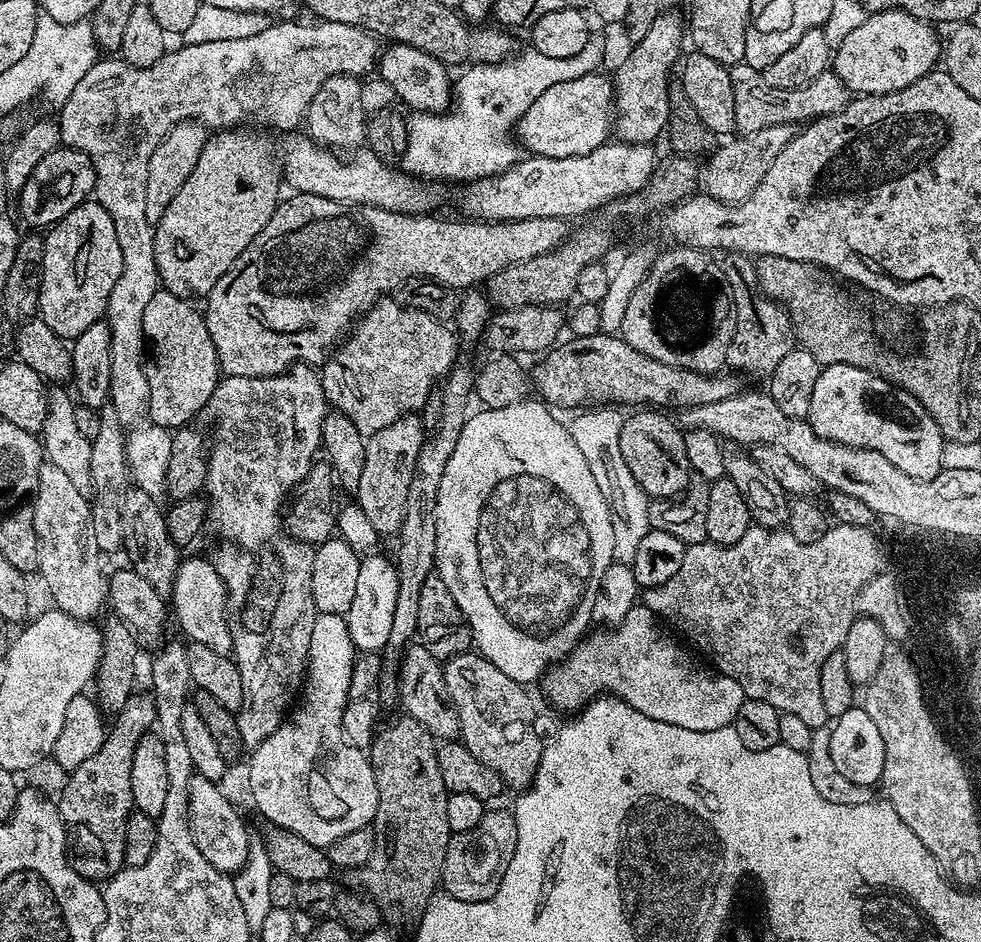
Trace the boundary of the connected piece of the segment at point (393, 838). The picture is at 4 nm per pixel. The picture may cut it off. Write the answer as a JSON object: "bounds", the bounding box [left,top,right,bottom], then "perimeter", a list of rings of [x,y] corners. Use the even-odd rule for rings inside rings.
{"bounds":[343,714,453,925],"perimeter":[[[400,714],[393,724],[385,728],[383,725],[372,740],[370,759],[378,786],[378,810],[374,821],[376,845],[366,866],[350,868],[343,873],[343,887],[373,900],[387,923],[389,920],[392,924],[415,925],[442,884],[440,875],[453,833],[450,822],[446,822],[446,802],[450,793],[442,782],[442,770],[438,770],[437,747],[437,741],[426,730],[426,726],[407,714]]]}

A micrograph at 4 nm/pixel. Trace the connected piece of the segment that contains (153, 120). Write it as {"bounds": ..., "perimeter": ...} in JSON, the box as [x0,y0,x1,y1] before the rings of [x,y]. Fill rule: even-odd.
{"bounds":[58,20,380,426],"perimeter":[[[280,20],[271,23],[266,30],[262,30],[260,34],[250,36],[250,38],[218,42],[198,42],[197,45],[184,44],[180,46],[177,52],[172,52],[172,50],[165,51],[162,59],[154,62],[154,66],[149,68],[135,68],[124,63],[123,59],[120,58],[115,58],[116,60],[97,59],[96,65],[89,70],[86,78],[82,78],[82,82],[78,82],[78,86],[74,86],[74,90],[59,109],[59,112],[61,111],[60,116],[58,116],[61,141],[69,148],[77,148],[78,151],[86,153],[92,159],[92,165],[96,167],[96,187],[94,189],[96,203],[102,205],[106,210],[106,214],[110,214],[110,218],[114,218],[118,222],[123,221],[123,216],[136,216],[137,220],[137,224],[130,225],[128,229],[124,229],[124,226],[117,227],[116,229],[118,246],[122,246],[124,269],[114,286],[114,290],[110,290],[108,311],[106,313],[106,323],[110,330],[110,406],[118,414],[121,425],[132,426],[137,422],[143,421],[148,410],[148,399],[150,398],[149,373],[147,371],[144,372],[144,344],[146,348],[146,337],[143,330],[143,315],[146,306],[149,305],[150,298],[154,297],[158,289],[160,275],[156,269],[156,259],[154,258],[154,238],[156,233],[154,225],[146,218],[146,178],[148,177],[148,163],[154,154],[154,150],[162,142],[162,138],[166,138],[166,134],[170,134],[170,130],[174,130],[174,126],[178,126],[183,120],[196,120],[199,124],[207,124],[209,126],[215,125],[215,120],[221,120],[224,123],[221,125],[224,126],[231,125],[233,122],[244,122],[244,119],[248,116],[248,108],[254,115],[261,116],[266,123],[273,124],[276,128],[281,128],[281,133],[292,134],[299,129],[296,128],[299,124],[301,127],[305,123],[310,102],[314,98],[316,91],[318,91],[318,86],[323,85],[325,80],[330,79],[332,75],[336,74],[360,78],[367,75],[368,73],[366,72],[375,69],[380,53],[379,41],[377,37],[364,28],[349,26],[340,22],[330,22],[329,20],[312,22],[316,24],[298,24],[294,21]]]}

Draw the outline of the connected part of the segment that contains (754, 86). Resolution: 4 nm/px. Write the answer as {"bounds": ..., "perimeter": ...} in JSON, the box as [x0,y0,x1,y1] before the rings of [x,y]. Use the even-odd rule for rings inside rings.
{"bounds":[728,62,850,134],"perimeter":[[[743,62],[731,65],[731,67],[728,68],[728,73],[730,74],[730,86],[734,86],[734,118],[736,119],[736,132],[740,134],[757,132],[758,130],[766,130],[766,126],[778,126],[779,124],[791,124],[796,126],[799,125],[799,120],[804,120],[802,122],[811,122],[819,117],[829,116],[838,110],[842,110],[848,105],[848,101],[850,99],[850,93],[847,86],[844,85],[841,78],[836,76],[832,70],[826,70],[822,74],[818,74],[818,78],[813,80],[812,83],[806,85],[805,88],[775,88],[774,86],[770,86],[770,82],[766,82],[766,78],[764,77],[761,69],[755,68],[754,66],[750,66],[749,64],[745,64]]]}

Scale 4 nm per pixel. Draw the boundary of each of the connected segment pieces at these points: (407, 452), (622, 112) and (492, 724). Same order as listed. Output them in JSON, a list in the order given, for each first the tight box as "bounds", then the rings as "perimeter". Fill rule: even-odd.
[{"bounds":[354,414,426,537],"perimeter":[[[405,414],[364,440],[362,474],[354,500],[359,504],[362,514],[370,518],[370,526],[374,526],[374,530],[381,537],[395,537],[399,533],[402,514],[406,508],[406,493],[410,490],[410,478],[425,435],[426,429],[421,424],[421,417]]]},{"bounds":[614,10,686,144],"perimeter":[[[664,10],[658,18],[654,18],[650,34],[631,45],[628,57],[621,62],[620,69],[616,72],[616,80],[614,76],[614,136],[617,141],[626,144],[652,144],[655,136],[667,129],[668,111],[674,106],[674,100],[668,97],[668,71],[677,67],[683,44],[686,44],[685,17]]]},{"bounds":[443,650,545,790],"perimeter":[[[469,650],[460,652],[443,665],[444,681],[448,698],[456,707],[456,713],[460,719],[459,739],[482,762],[482,766],[490,766],[490,770],[497,772],[504,779],[509,789],[524,790],[532,783],[536,774],[536,765],[539,764],[544,753],[545,741],[540,740],[540,732],[536,729],[536,712],[532,709],[532,700],[528,697],[529,689],[523,684],[514,682],[514,678],[506,678],[498,666],[485,660],[479,651]]]}]

